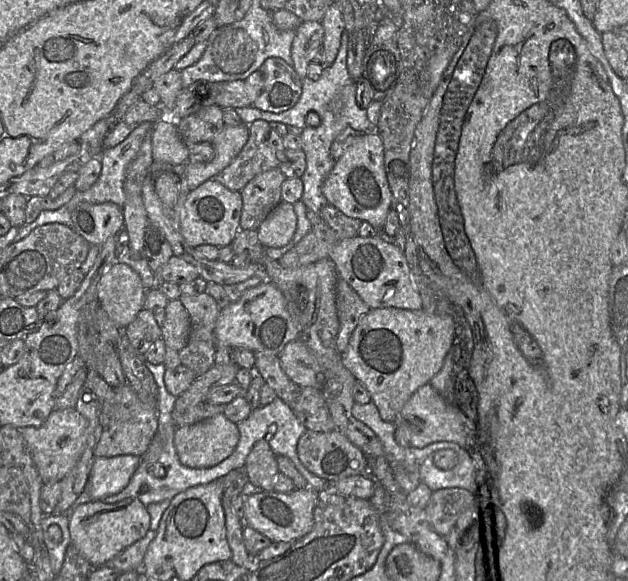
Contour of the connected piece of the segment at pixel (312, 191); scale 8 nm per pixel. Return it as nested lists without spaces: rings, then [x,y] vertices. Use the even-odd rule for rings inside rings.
[[[345,29],[335,61],[330,66],[324,67],[318,80],[308,77],[302,79],[302,94],[298,102],[289,110],[273,113],[253,106],[234,108],[244,124],[249,125],[255,120],[284,123],[288,127],[288,132],[297,133],[302,139],[302,150],[306,157],[306,169],[301,177],[303,183],[301,201],[303,203],[298,202],[293,205],[297,217],[297,227],[290,242],[281,248],[265,248],[264,253],[272,260],[279,260],[311,230],[312,224],[306,216],[307,208],[319,215],[321,208],[329,204],[322,194],[322,185],[335,164],[335,160],[330,154],[330,146],[335,138],[346,128],[352,128],[362,133],[376,132],[376,127],[373,127],[369,121],[367,111],[361,109],[356,103],[356,85],[347,69],[347,52],[348,32]],[[310,112],[315,112],[320,117],[320,124],[316,127],[311,127],[306,123],[306,117]]]

